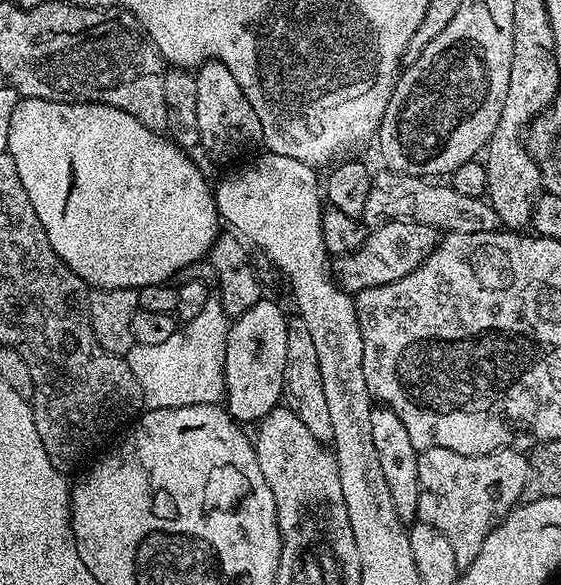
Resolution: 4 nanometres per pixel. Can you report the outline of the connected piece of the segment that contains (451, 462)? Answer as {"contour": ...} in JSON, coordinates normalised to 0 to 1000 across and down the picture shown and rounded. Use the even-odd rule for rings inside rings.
{"contour":[[[766,764],[747,769],[745,785],[745,874],[742,882],[752,894],[766,894],[795,915],[809,949],[816,949],[816,969],[832,973],[859,938],[866,915],[881,908],[881,901],[902,879],[911,877],[929,855],[938,832],[939,779],[925,768],[889,768],[866,778],[816,778],[816,771],[802,771],[795,764]]]}

